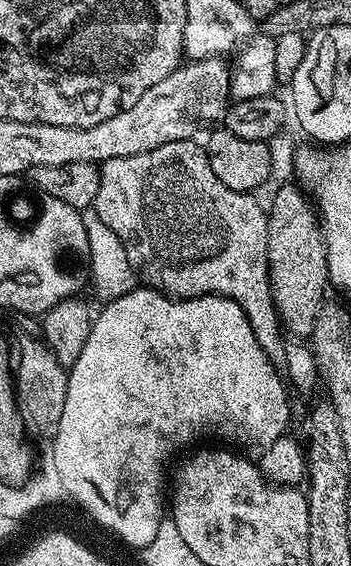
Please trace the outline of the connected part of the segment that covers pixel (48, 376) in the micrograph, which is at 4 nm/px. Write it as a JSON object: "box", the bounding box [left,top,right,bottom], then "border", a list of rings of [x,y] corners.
{"box":[16,335,68,438],"border":[[[23,335],[20,340],[19,356],[16,356],[16,391],[22,421],[26,423],[27,433],[31,437],[53,438],[60,426],[60,417],[64,414],[64,398],[68,398],[67,369],[56,362],[56,354],[52,354],[45,339]]]}

